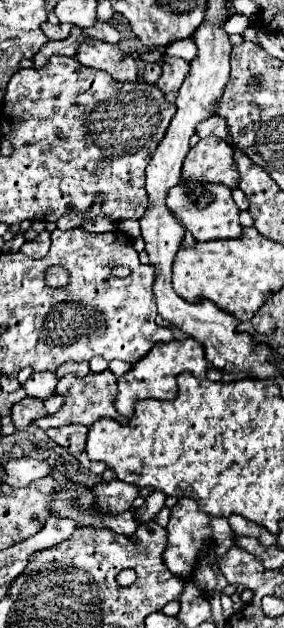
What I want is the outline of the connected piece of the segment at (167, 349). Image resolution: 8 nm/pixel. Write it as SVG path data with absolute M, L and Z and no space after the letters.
M194 339L184 341L170 341L170 343L156 343L146 357L142 357L130 371L118 377L118 395L114 407L120 415L130 419L134 415L134 403L138 399L174 399L176 397L176 375L182 371L190 371L196 377L206 377L208 361L204 357L204 347L198 345Z

